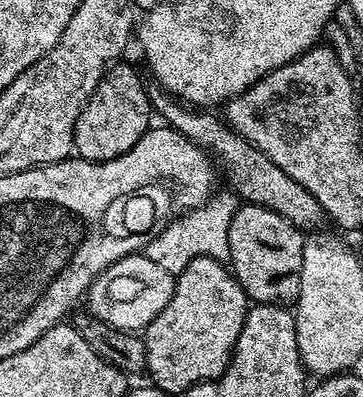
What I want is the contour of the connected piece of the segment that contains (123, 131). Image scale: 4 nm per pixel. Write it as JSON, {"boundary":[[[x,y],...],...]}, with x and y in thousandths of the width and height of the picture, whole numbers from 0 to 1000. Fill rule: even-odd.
{"boundary":[[[344,154],[311,156],[278,194],[267,224],[237,254],[201,330],[201,373],[223,401],[242,401],[251,411],[287,411],[295,401],[320,401],[336,385],[358,378],[399,335],[413,327],[408,290],[421,287],[419,257],[408,249],[402,209],[386,202],[386,189]]]}

